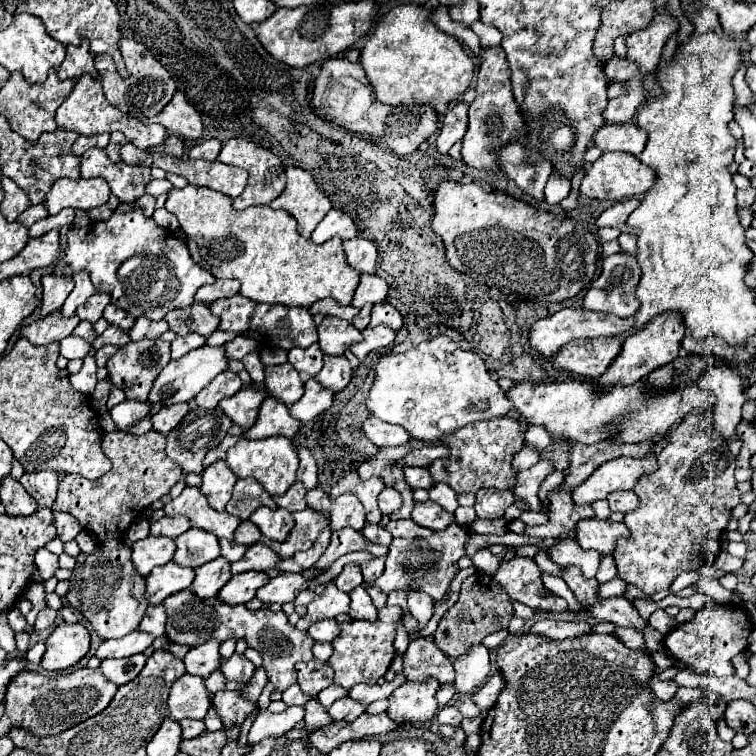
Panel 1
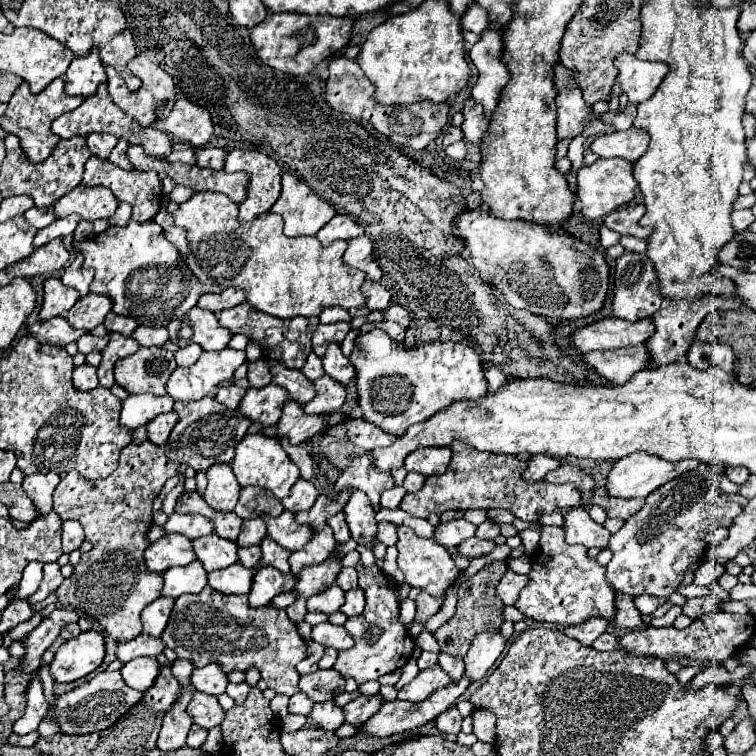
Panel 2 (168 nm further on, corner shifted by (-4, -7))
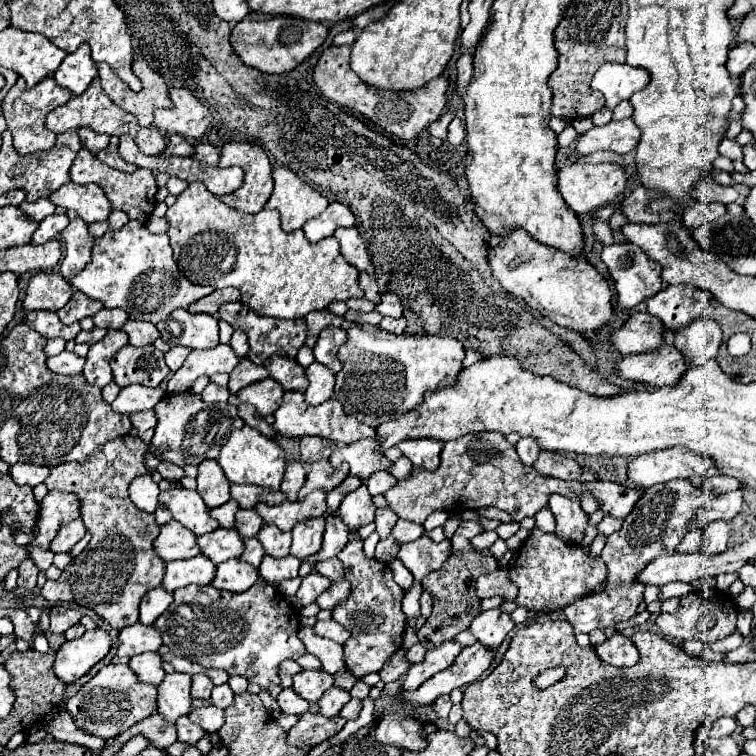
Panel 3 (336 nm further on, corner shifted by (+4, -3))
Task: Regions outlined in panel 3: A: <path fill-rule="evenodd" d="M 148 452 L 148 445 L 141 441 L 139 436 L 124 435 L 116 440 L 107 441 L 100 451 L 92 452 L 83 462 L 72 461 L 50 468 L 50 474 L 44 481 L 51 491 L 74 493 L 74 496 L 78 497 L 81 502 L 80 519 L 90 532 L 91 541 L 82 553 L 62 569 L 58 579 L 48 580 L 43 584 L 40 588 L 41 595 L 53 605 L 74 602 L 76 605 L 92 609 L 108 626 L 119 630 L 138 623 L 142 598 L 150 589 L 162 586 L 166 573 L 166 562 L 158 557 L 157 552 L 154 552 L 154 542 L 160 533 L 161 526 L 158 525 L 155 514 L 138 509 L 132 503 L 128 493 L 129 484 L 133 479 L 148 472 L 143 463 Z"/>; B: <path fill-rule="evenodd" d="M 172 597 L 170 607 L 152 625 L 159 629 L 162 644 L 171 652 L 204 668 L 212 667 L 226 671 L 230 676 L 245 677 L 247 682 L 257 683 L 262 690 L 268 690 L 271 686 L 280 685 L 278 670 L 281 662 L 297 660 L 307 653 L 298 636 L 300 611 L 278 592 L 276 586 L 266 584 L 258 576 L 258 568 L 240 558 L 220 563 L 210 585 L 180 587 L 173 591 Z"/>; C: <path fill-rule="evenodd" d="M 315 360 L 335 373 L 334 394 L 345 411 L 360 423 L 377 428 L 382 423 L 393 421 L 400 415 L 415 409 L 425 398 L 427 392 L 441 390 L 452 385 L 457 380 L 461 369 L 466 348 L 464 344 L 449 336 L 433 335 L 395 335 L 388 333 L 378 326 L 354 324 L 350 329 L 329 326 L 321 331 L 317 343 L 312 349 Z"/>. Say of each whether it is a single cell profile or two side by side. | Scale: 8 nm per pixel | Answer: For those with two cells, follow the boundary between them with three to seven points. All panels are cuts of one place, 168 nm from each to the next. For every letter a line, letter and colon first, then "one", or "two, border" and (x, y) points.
A: one
B: two, border (259, 577), (250, 587), (242, 592), (231, 592), (210, 585)
C: two, border (346, 331), (345, 341), (337, 351), (338, 359), (342, 366), (336, 374)

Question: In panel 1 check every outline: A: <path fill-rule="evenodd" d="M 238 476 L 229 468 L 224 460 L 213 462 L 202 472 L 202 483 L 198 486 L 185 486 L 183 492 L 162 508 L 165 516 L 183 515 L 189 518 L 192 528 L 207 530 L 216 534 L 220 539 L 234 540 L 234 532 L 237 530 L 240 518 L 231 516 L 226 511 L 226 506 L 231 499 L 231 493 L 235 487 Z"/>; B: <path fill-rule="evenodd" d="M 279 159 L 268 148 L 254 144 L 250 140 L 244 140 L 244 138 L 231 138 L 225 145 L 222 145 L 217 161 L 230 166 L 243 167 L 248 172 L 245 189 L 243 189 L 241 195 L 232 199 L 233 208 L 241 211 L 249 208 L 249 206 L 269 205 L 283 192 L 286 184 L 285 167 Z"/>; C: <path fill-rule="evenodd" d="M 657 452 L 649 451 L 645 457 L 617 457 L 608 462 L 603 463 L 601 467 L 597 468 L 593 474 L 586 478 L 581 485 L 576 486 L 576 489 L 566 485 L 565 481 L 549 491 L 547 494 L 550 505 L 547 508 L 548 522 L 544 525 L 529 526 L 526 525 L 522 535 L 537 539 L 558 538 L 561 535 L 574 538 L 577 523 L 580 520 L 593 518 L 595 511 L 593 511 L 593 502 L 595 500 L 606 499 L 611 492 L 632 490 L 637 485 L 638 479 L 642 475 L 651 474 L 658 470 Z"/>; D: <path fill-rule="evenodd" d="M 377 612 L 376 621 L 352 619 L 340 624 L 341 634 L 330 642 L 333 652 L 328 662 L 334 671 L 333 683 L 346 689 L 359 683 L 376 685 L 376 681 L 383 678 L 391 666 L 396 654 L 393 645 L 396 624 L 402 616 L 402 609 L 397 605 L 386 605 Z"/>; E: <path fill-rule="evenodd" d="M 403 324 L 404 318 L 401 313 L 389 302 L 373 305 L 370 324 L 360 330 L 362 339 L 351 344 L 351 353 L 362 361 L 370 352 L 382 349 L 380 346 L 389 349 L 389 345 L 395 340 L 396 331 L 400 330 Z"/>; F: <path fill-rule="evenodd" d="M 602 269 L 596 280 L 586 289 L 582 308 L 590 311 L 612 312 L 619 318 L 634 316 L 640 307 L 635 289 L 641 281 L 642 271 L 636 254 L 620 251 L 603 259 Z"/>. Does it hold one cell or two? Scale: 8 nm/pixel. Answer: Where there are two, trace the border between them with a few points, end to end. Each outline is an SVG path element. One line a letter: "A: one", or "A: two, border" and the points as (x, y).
A: two, border (199, 487), (200, 493), (213, 508), (225, 511)
B: one
C: two, border (574, 489), (571, 497), (576, 503), (579, 505), (583, 503), (591, 505)
D: one
E: two, border (368, 326), (381, 323), (388, 325), (395, 331)
F: one

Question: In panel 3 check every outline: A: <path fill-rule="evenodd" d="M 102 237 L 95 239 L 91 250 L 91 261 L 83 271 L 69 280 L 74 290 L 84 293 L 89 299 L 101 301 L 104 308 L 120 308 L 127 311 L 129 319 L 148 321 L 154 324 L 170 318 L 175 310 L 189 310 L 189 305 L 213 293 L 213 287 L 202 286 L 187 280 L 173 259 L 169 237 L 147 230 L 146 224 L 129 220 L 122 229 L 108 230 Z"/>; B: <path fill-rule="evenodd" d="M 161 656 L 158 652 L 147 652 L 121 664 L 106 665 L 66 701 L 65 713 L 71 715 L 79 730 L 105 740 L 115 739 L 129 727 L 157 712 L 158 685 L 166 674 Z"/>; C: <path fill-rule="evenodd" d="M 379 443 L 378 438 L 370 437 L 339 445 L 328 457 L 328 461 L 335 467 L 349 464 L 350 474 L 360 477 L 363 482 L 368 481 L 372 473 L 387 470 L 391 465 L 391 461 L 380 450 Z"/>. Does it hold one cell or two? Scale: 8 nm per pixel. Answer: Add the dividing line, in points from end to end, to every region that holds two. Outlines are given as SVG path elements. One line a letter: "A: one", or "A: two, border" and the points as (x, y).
A: one
B: two, border (126, 661), (128, 666), (141, 680), (157, 687)
C: one

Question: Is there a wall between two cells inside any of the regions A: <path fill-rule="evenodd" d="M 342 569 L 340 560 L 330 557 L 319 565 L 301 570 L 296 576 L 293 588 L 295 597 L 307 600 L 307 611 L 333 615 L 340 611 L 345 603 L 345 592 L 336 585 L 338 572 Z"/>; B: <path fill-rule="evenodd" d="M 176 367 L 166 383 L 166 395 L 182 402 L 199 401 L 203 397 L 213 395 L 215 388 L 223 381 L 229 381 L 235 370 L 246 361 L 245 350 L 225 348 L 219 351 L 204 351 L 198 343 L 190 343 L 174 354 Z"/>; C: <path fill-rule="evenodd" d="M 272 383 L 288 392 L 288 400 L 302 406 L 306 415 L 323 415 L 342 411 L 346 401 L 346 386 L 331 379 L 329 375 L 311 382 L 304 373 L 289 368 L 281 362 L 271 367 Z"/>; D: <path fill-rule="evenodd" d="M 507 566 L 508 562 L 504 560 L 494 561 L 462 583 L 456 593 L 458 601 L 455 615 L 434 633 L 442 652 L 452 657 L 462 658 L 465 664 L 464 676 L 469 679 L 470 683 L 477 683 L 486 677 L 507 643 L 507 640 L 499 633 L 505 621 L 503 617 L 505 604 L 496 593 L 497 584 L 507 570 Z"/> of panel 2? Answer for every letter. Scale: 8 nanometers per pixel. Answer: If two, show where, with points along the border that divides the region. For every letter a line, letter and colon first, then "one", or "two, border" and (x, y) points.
A: two, border (334, 583), (329, 584), (322, 591), (306, 599)
B: two, border (203, 350), (193, 364), (177, 366)
C: two, border (314, 382), (315, 394), (302, 406)
D: two, border (498, 632), (496, 630), (479, 632), (472, 639), (467, 652), (461, 657)

